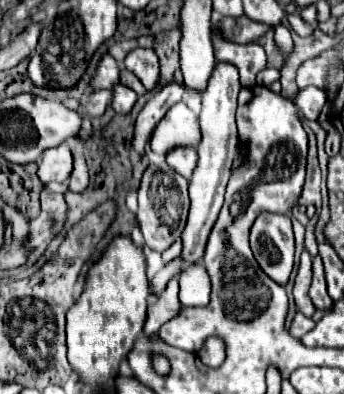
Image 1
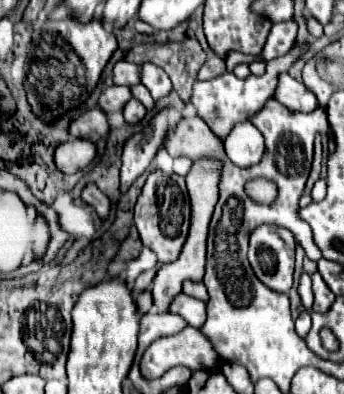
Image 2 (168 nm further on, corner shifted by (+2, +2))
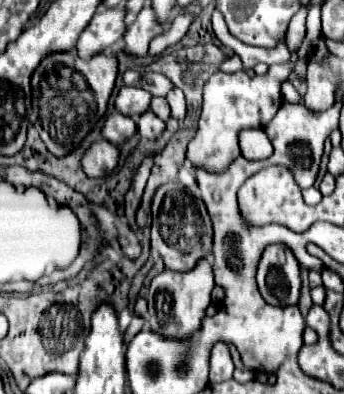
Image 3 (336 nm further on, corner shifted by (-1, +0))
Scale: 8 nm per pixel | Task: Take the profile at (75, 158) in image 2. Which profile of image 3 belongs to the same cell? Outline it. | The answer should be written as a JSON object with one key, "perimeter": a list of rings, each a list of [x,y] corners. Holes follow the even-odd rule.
{"perimeter":[[[101,140],[91,144],[89,150],[83,154],[81,168],[89,178],[99,178],[111,172],[117,166],[117,160],[119,160],[119,150],[111,142]]]}

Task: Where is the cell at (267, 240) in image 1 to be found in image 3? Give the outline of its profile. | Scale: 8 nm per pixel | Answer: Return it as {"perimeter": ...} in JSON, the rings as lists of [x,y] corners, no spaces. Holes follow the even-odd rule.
{"perimeter":[[[269,244],[257,266],[261,296],[273,306],[297,304],[301,276],[299,262],[285,244]]]}

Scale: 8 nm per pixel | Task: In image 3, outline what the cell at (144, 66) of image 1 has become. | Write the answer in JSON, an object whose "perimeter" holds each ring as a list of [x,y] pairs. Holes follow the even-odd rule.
{"perimeter":[[[173,88],[171,94],[167,94],[165,98],[169,102],[171,116],[177,118],[177,120],[183,120],[183,116],[185,116],[185,98],[183,98],[183,92],[179,88]]]}

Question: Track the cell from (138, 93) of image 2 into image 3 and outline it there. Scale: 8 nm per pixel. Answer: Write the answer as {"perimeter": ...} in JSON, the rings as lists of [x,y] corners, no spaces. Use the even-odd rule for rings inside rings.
{"perimeter":[[[153,98],[151,100],[151,110],[161,118],[161,120],[167,120],[169,118],[169,104],[165,98]]]}

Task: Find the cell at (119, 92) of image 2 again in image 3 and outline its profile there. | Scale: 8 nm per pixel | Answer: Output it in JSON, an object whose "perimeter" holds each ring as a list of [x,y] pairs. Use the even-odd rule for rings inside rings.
{"perimeter":[[[123,86],[117,92],[115,98],[115,108],[117,112],[137,120],[137,116],[141,116],[145,110],[149,110],[149,102],[151,102],[151,94],[145,92],[143,88],[137,86]]]}

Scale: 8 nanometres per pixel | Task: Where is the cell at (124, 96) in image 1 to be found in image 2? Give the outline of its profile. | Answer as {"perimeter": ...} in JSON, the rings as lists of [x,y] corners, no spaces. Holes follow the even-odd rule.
{"perimeter":[[[132,98],[132,102],[128,102],[128,106],[124,106],[124,118],[128,124],[138,124],[144,116],[146,116],[146,108],[140,106],[140,102],[136,102],[136,98]]]}

